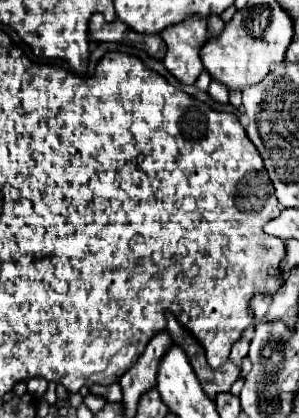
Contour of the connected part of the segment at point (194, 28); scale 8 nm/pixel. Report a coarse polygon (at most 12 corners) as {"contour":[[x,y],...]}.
{"contour":[[189,17],[161,33],[165,67],[181,83],[203,71],[201,45],[221,33],[221,17]]}

